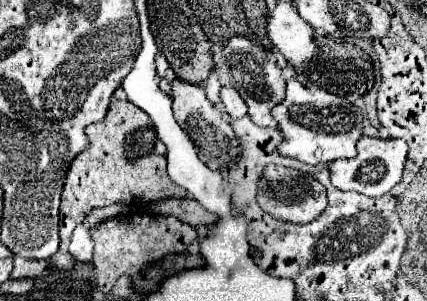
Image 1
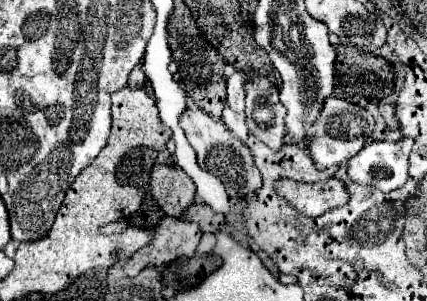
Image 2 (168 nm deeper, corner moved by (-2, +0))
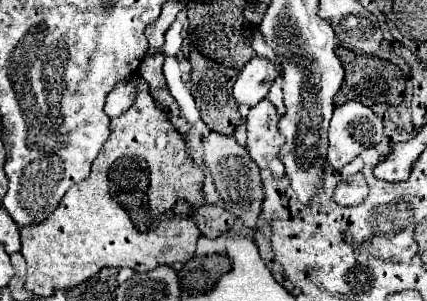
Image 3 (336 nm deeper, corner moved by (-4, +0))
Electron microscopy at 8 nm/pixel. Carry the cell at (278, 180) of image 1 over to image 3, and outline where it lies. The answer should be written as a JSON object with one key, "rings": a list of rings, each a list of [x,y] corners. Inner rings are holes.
{"rings":[[[354,174],[344,178],[334,192],[334,200],[342,206],[356,206],[360,202],[364,202],[364,198],[368,196],[368,182],[364,180],[362,174]]]}

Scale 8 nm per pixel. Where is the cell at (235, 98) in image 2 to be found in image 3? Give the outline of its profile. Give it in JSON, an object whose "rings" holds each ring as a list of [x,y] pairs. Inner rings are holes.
{"rings":[[[254,56],[244,66],[244,70],[240,72],[240,76],[234,84],[236,102],[254,106],[256,102],[264,100],[278,74],[280,74],[280,70],[276,72],[276,64],[272,60],[262,58],[262,56]]]}

